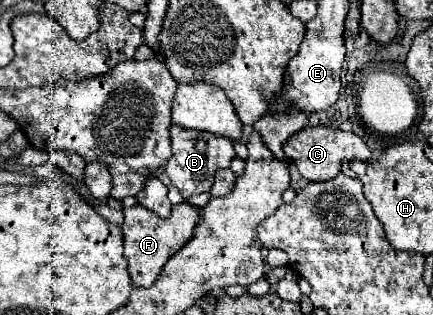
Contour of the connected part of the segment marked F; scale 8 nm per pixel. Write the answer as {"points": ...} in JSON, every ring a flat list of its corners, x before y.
{"points":[[183,201,179,205,173,205,171,209,171,217,157,217,153,211,141,207,141,205,133,205,123,209,125,213,125,221,121,225,123,229,123,239,125,239,125,259,129,263,129,275,131,275,131,283,133,285,143,285,143,287,151,287,153,281,157,279,157,275,161,273,163,265,169,261,169,257,173,253,177,253,193,235,193,229,197,227,197,221,201,219,201,209]]}

